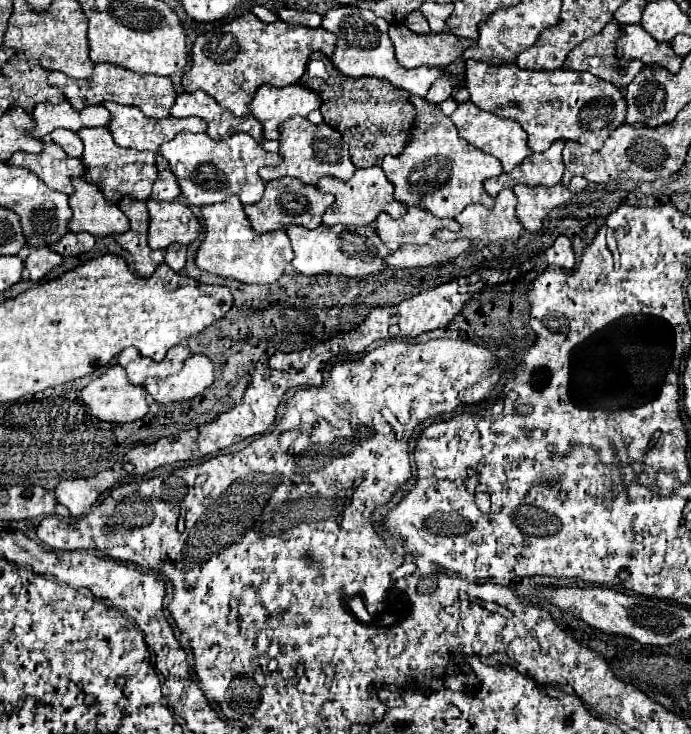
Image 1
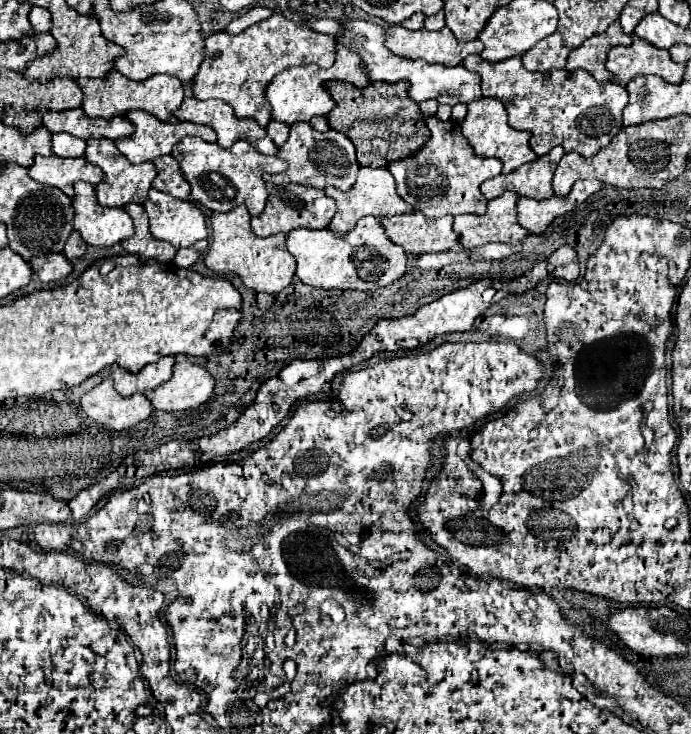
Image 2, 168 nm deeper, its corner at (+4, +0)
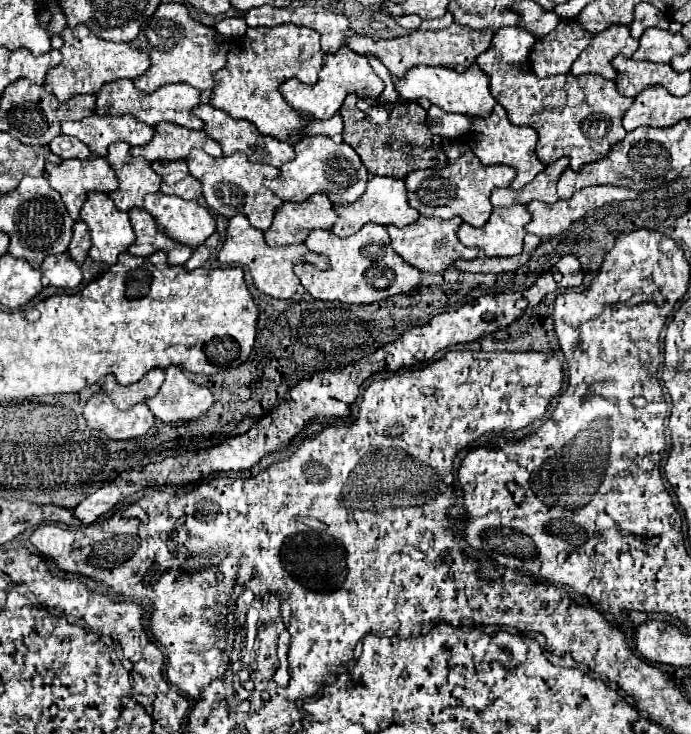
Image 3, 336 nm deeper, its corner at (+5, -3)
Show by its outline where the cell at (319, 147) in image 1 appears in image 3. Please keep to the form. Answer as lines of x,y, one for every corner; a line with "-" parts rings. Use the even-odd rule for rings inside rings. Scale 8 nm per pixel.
314,135
302,139
298,145
294,145
296,159
290,163
284,163
280,173
280,179
266,181
268,189
278,195
282,201
294,201
302,203
314,193
328,195
330,199
338,197
338,205
348,205
358,201
362,193
366,191
366,181
368,181
368,171
362,165
358,153
348,145
348,143
336,143
326,135

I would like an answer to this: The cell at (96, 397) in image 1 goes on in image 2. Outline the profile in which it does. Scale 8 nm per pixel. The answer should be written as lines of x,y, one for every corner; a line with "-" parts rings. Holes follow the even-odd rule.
105,378
101,384
83,394
81,408
89,418
111,430
131,428
151,414
151,404
143,394
121,396
113,388
111,378

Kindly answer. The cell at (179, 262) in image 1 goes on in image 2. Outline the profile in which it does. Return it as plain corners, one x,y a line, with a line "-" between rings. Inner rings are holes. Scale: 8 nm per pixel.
189,246
189,248
177,250
173,262
175,262
175,266
179,266
179,268
189,268
189,266
193,266
193,264
197,262
199,256
201,256
201,252
199,252
195,246

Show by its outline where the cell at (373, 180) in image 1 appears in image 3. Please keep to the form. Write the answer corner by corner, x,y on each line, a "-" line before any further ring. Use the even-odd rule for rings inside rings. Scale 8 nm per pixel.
370,177
368,181
368,189
366,193
350,203
350,205
336,205
336,223
332,227
332,233
338,237
350,237
356,231
362,229
362,225
366,223
376,223
376,225
396,225
396,227
406,227
410,223
414,223
420,213
416,209
410,207
410,203
406,201
406,185
404,181
398,181
394,177

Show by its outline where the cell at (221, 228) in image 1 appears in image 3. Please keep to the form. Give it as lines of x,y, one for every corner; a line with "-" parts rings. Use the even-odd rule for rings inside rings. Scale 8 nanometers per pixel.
236,215
228,221
228,231
226,231
226,241
224,247
218,253
220,263
224,265
242,265
244,269
248,269
252,273
254,285
258,291
276,297
276,299
290,299
300,281
294,275
294,263
310,263
318,269
328,269
328,261
322,255
312,253
310,249
306,249
306,245
286,245
286,247
268,247
264,241
262,231
254,229
248,221
246,215

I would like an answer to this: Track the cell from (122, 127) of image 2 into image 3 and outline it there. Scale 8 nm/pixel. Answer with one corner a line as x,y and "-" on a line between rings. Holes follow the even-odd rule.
90,115
82,121
62,123
62,133
78,137
94,155
106,157
108,147
116,141
126,141
130,145
146,145
154,137
154,127
138,121
136,117
102,117

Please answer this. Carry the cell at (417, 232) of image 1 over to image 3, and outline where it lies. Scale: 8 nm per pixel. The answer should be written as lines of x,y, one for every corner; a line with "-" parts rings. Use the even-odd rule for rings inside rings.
420,217
416,223
406,225
402,229
388,225
386,231
392,239
392,247
402,255
402,259
410,265
414,265
416,269
420,269
422,273
430,273
430,275
442,275
448,269
454,269
454,263
458,259
476,259
478,251
476,247
466,247
458,241
458,227
462,225
460,217
454,219
430,219
430,217

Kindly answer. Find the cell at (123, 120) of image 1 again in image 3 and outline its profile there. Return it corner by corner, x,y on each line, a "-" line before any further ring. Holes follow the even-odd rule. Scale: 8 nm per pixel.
160,123
154,129
154,139
146,147
132,147
132,155
140,155
148,161
186,159
192,149
204,149
212,157
222,155
220,145
214,139
210,139
204,131
192,131
174,123

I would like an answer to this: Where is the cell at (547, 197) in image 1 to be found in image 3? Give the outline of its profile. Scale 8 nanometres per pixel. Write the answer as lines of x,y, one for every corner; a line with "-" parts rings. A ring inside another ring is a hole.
584,187
578,193
574,193
572,199
558,201
558,203
540,203
532,201
528,203
528,211
532,213
532,221
526,225
526,231
538,237
556,237
562,231
566,231
574,221
582,219
588,211
598,209
610,201
624,201
624,199
636,199
638,191
622,189
622,187

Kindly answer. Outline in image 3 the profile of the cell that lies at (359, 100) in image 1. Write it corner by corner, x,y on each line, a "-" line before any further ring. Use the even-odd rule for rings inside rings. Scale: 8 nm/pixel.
348,95
344,105
340,107
340,113
344,117
342,139
350,143
354,151
358,151
368,173
394,177
394,179
406,179
406,175
416,169
446,167
442,137
428,131
426,111
418,103
398,101
398,121
390,121
390,125
378,125
378,123
372,123
372,119
358,109
358,101
360,99
356,95

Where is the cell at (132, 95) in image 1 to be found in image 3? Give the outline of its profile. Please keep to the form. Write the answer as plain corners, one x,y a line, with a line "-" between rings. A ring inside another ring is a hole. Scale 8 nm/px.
130,79
114,81
110,85
104,85
96,95
96,113
98,115
126,115
132,113
138,121
148,125
158,125
162,121
170,121
188,129
204,129
204,121
192,115
192,109
200,105
200,89
194,89
186,83
172,83
160,87
156,93
144,93
134,87

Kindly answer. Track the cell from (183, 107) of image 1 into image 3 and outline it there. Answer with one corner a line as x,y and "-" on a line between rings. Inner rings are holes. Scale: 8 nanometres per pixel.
198,105
192,113
194,113
196,117
200,117
202,121
206,121
204,131
208,133
210,139
214,139
214,141
220,143
224,155
232,155
232,153
236,153
236,151
242,151
242,153
246,153
248,161
252,161
252,163
268,163
268,165
278,167
278,169
280,169
286,161
292,161
292,159
294,159
294,149
292,149
292,145
282,143
282,141
278,141
278,139
274,139
274,137
268,137
268,135
258,133
258,129
254,129
254,123
250,123
250,121
232,119
228,113
216,109
216,107
212,107
212,105

